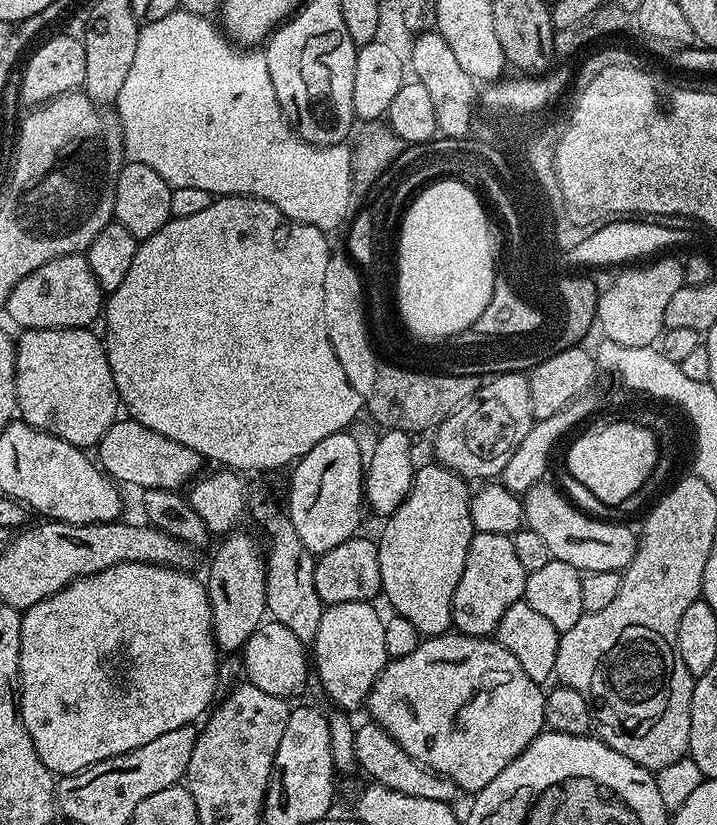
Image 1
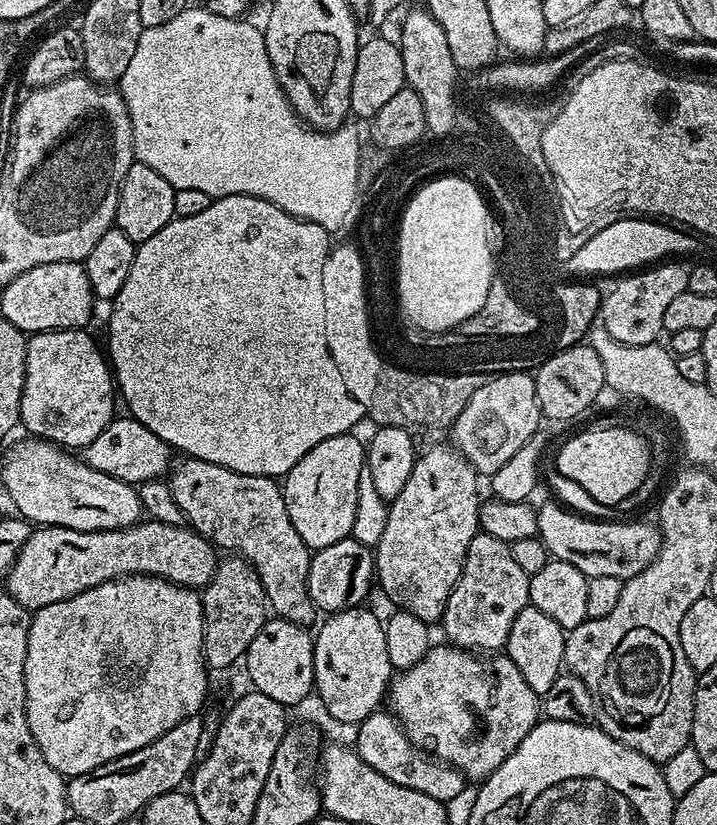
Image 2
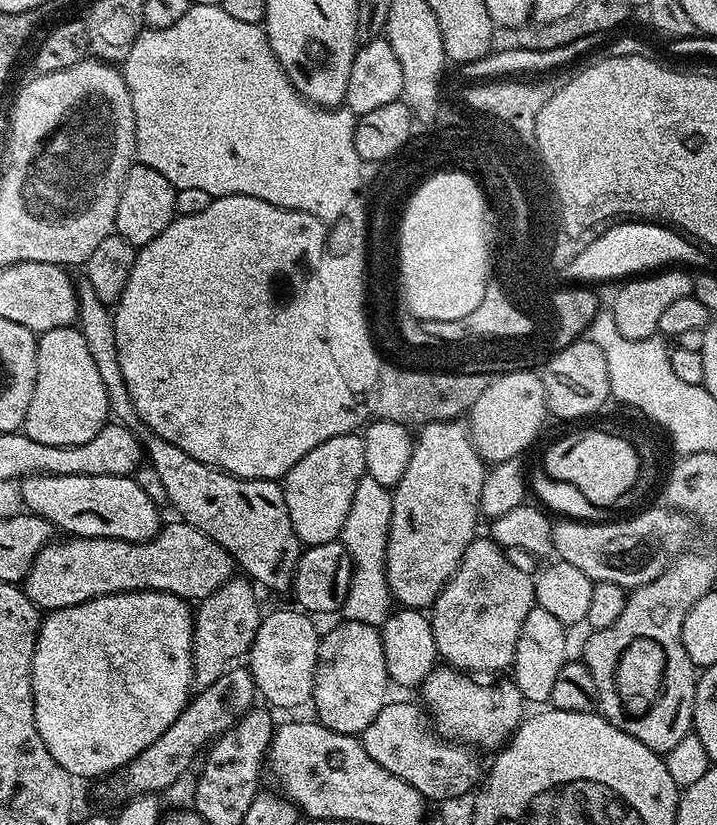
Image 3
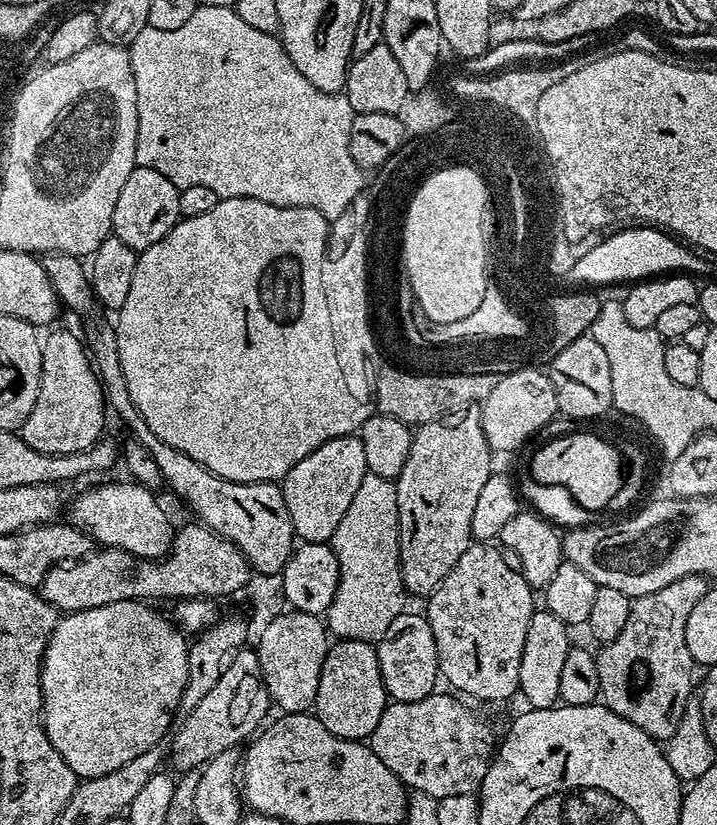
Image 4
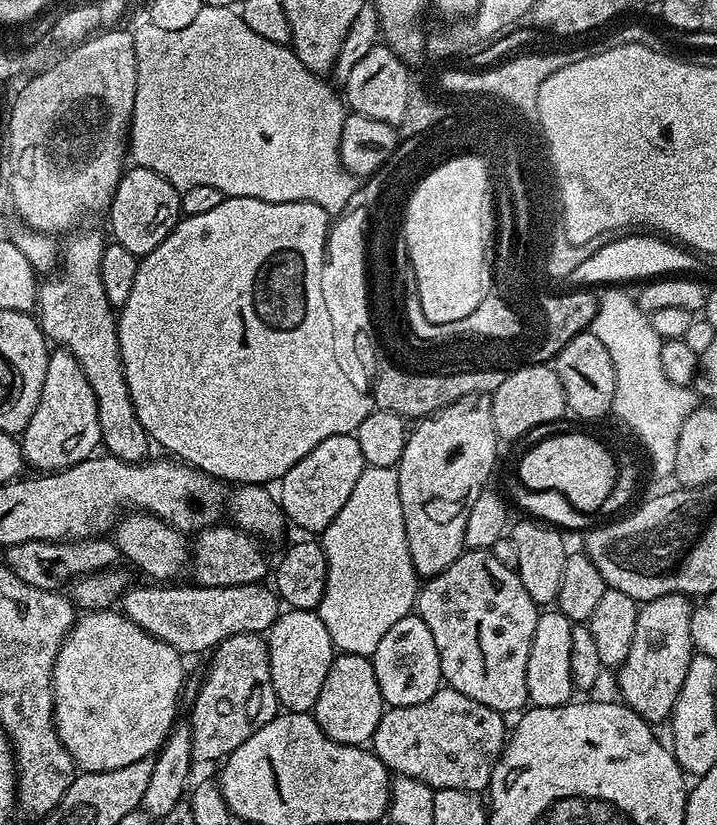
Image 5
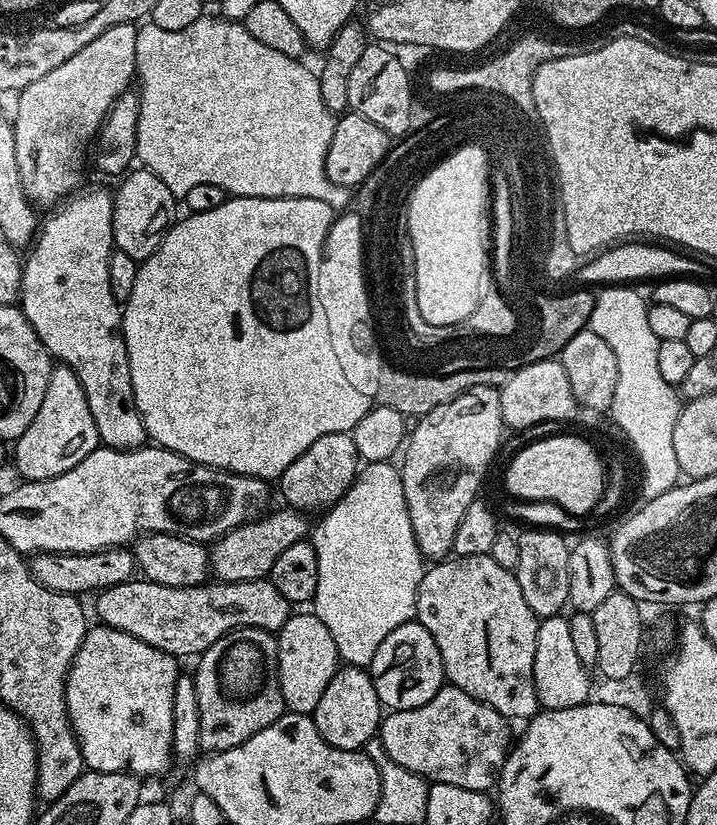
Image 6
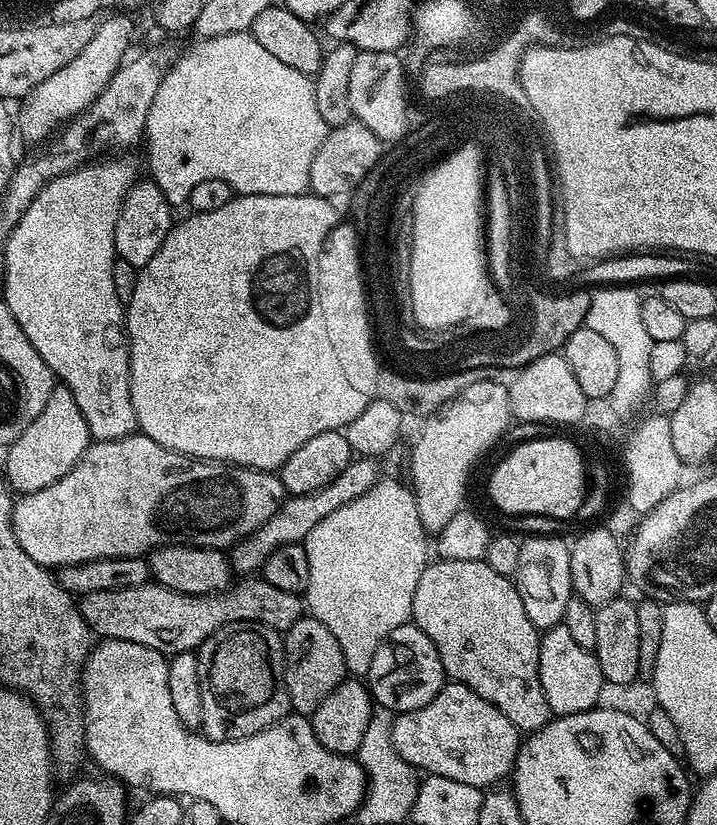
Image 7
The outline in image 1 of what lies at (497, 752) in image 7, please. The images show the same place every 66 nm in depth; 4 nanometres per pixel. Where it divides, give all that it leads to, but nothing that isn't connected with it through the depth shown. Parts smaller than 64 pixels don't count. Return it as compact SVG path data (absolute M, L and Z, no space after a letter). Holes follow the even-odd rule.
M367 723L356 728L354 738L356 762L361 773L365 772L368 778L390 790L398 790L398 794L410 794L410 798L431 798L433 802L453 803L458 795L458 789L454 782L450 782L450 778L440 776L414 758L410 758L379 724Z

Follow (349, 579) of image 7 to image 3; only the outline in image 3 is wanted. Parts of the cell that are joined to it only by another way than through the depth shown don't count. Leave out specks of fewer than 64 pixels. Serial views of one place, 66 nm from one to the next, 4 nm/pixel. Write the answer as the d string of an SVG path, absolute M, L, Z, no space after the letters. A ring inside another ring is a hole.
M367 475L362 477L358 482L358 490L354 490L354 502L350 506L350 514L346 514L346 522L339 535L346 550L352 555L353 567L350 594L342 609L344 620L380 626L393 611L392 591L388 589L388 579L384 573L391 513L391 491L384 488L382 482L374 482L374 478Z

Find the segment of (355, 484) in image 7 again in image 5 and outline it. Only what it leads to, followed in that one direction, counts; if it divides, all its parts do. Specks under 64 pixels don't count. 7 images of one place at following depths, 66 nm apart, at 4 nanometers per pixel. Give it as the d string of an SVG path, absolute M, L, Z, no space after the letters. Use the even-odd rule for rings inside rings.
M221 522L219 524L213 524L210 528L203 528L201 532L191 541L190 544L190 572L193 572L195 583L199 584L201 588L209 588L210 586L246 586L247 584L259 584L265 578L264 575L269 575L270 572L270 564L268 568L268 556L264 553L265 545L261 543L259 539L255 536L248 535L247 532L242 531L242 529L233 526L228 522Z

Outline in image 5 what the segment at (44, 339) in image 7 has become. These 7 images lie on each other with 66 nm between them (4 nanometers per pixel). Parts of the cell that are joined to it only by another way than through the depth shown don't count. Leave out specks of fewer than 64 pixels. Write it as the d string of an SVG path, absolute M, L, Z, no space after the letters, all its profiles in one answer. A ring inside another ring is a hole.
M73 231L67 237L68 245L63 245L58 271L49 275L45 284L43 281L39 285L36 297L38 323L53 345L67 348L74 354L78 366L82 366L82 374L86 374L86 382L90 382L90 390L94 390L94 398L98 402L103 451L127 464L143 464L150 456L150 437L142 422L138 422L138 414L126 386L116 329L118 316L106 298L106 290L102 290L100 263L106 236L100 232L84 231Z

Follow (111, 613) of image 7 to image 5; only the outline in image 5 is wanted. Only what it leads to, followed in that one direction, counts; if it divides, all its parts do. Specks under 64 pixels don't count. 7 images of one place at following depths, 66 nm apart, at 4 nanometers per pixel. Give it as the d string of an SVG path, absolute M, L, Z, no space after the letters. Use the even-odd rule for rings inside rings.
M195 582L180 583L152 586L156 588L129 587L122 597L122 611L126 618L130 618L130 622L142 626L142 630L174 646L182 654L207 653L234 634L267 633L282 611L279 595L271 587L264 588L263 583L209 588L201 588Z

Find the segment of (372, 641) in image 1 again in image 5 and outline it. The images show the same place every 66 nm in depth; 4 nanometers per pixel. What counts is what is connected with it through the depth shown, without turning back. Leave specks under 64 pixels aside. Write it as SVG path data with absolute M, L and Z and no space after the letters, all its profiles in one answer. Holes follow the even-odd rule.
M349 652L339 653L332 661L330 674L326 674L326 682L322 682L314 709L320 729L334 742L364 746L371 741L374 730L378 730L378 722L385 711L382 690L378 690L378 678L371 659Z

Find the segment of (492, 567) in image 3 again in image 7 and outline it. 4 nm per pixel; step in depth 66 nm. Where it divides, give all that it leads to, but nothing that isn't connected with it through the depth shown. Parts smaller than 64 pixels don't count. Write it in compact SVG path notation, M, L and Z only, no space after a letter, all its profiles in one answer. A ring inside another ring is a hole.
M437 559L429 563L422 570L422 578L418 578L418 587L414 590L411 623L417 624L426 638L434 642L449 681L470 686L478 698L486 698L486 702L498 706L498 710L502 710L502 714L506 714L521 733L531 734L546 727L552 711L538 674L541 633L534 622L530 622L530 614L526 614L526 606L522 606L515 583L493 570L487 560L458 562Z

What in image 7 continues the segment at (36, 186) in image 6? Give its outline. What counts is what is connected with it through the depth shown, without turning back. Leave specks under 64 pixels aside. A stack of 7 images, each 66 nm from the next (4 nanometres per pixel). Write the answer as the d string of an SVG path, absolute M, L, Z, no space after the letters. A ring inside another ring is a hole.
M120 15L124 16L108 16L104 21L101 19L94 30L94 38L90 38L90 43L82 49L82 54L78 54L74 62L66 62L62 70L50 74L50 78L43 80L23 97L19 105L20 116L18 112L18 132L21 137L24 135L28 140L47 141L78 113L87 110L98 98L98 94L106 90L120 65L125 63L129 55L128 47L132 44L132 20L128 17L131 15Z

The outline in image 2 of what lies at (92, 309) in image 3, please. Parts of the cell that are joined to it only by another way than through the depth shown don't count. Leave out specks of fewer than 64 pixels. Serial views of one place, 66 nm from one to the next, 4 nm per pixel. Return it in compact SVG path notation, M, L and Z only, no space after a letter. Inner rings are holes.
M191 458L177 459L171 465L170 483L187 527L205 536L217 549L228 548L224 550L243 556L254 566L273 615L311 627L318 617L306 586L312 552L290 520L281 485L270 476L238 474L226 466Z

